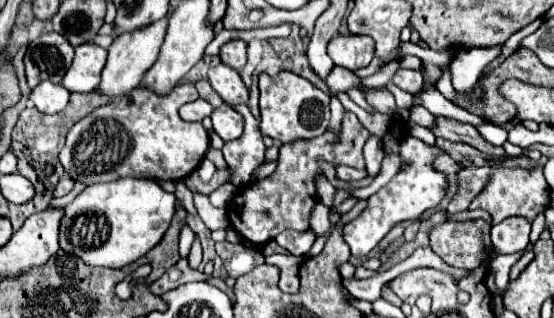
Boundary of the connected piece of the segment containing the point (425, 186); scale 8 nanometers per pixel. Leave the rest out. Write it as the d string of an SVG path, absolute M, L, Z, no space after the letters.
M410 135L404 137L400 145L400 155L408 161L408 165L400 173L396 173L394 179L384 189L380 189L376 195L368 199L368 207L360 217L356 217L344 227L344 241L348 243L352 255L366 257L396 223L414 221L424 211L438 207L438 203L442 201L446 193L446 177L432 169L432 157L436 153L444 153L444 151L438 149L436 145L434 147L426 145L424 141L416 137L410 137Z

